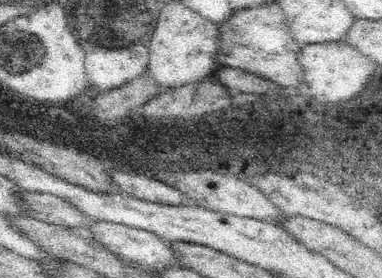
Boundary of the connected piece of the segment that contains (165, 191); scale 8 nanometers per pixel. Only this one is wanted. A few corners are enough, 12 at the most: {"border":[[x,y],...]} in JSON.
{"border":[[112,171],[126,194],[170,207],[193,206],[170,184]]}

